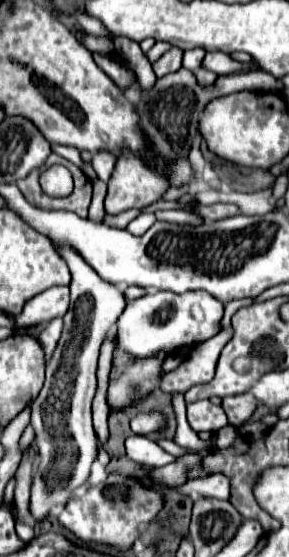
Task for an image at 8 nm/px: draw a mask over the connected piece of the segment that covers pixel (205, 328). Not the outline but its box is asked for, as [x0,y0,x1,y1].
[118,290,224,358]

